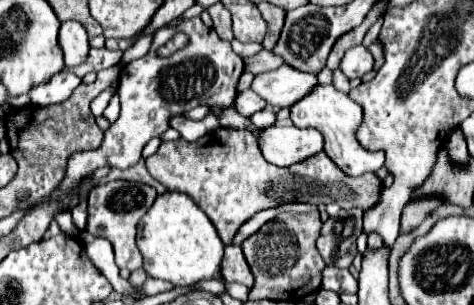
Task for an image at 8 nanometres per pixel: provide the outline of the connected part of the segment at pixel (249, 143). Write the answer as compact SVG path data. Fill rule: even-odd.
M217 128L213 134L205 134L197 142L187 142L183 138L161 142L159 150L147 158L147 170L169 192L185 192L197 200L215 224L223 244L231 244L239 228L261 210L289 202L309 202L315 206L337 202L349 210L355 206L367 210L377 202L381 186L375 174L363 174L357 178L341 174L341 170L329 162L325 152L319 152L297 166L273 166L271 162L265 162L257 134L233 128Z

